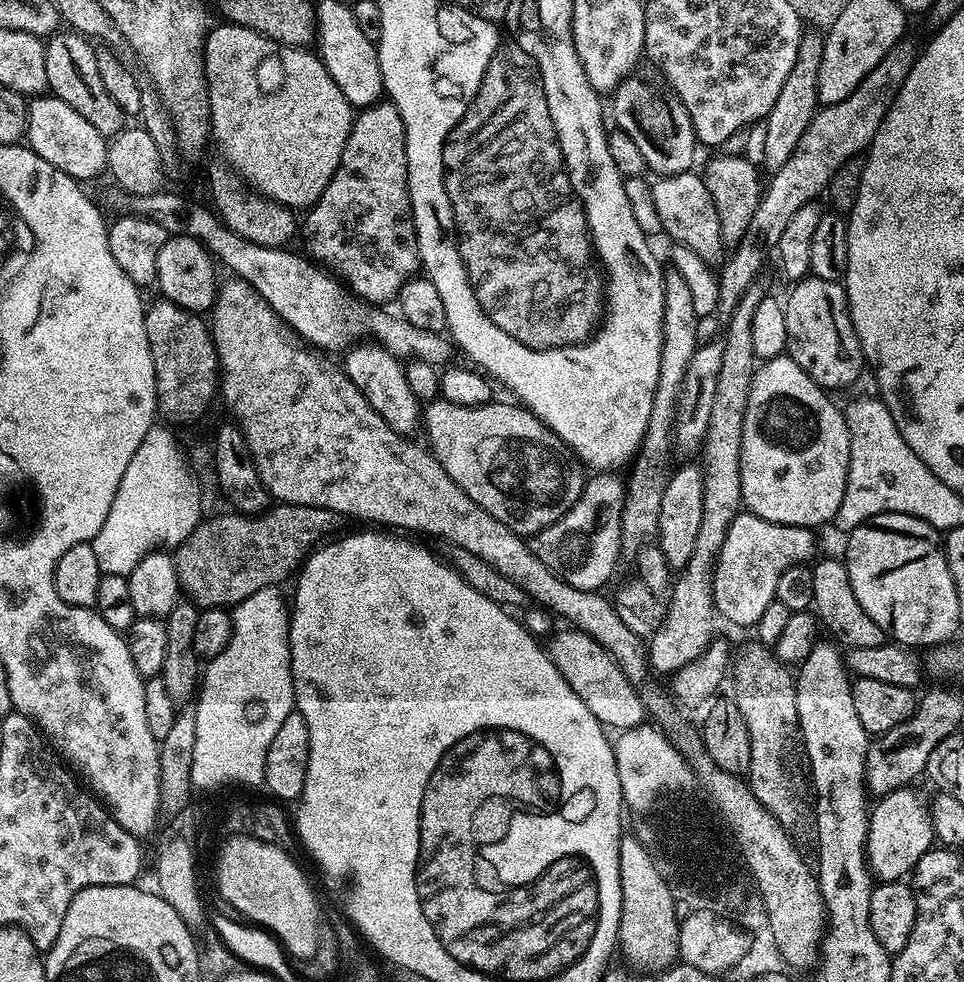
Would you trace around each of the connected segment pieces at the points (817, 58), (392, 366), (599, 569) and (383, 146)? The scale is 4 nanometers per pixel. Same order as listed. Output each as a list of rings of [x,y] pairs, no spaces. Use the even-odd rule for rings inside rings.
[[[801,35],[798,54],[794,58],[794,66],[790,74],[786,74],[786,82],[782,82],[782,91],[778,93],[778,99],[774,106],[768,111],[765,119],[766,124],[766,142],[763,143],[764,160],[762,168],[765,173],[773,174],[782,170],[794,154],[802,134],[806,134],[806,126],[816,117],[820,99],[818,98],[818,66],[822,66],[822,50],[824,41],[818,35]]]
[[[360,342],[355,346],[349,347],[343,353],[344,365],[342,371],[348,377],[348,381],[355,386],[359,392],[363,392],[366,402],[370,402],[370,406],[379,414],[386,422],[386,426],[390,426],[390,430],[394,430],[399,436],[408,436],[412,431],[417,431],[418,425],[422,420],[422,404],[417,400],[416,395],[410,390],[410,382],[406,382],[406,374],[404,373],[404,364],[397,357],[392,356],[385,350],[384,345],[379,342],[371,342],[372,344],[364,344],[368,342]]]
[[[592,474],[584,481],[584,489],[558,522],[546,526],[541,532],[531,537],[532,553],[562,582],[578,586],[578,590],[594,592],[603,589],[603,584],[616,572],[616,563],[622,557],[620,539],[622,538],[622,506],[626,495],[626,484],[623,479],[605,478]]]
[[[391,102],[369,104],[355,113],[338,170],[320,195],[320,201],[312,205],[307,216],[308,221],[302,224],[302,232],[308,235],[307,255],[323,265],[333,264],[360,291],[361,296],[369,300],[369,305],[379,305],[382,302],[379,300],[395,301],[404,284],[417,275],[421,267],[420,247],[416,241],[408,193],[406,130],[402,114],[398,114]]]

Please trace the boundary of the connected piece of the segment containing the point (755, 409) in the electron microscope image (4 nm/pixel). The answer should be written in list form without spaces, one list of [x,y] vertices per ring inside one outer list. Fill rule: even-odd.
[[[775,356],[772,360],[765,360],[757,367],[752,376],[752,389],[750,390],[750,402],[746,402],[746,422],[742,426],[742,454],[740,455],[740,499],[747,511],[753,512],[758,518],[766,518],[766,522],[778,522],[790,526],[802,526],[803,528],[815,529],[816,524],[824,524],[835,521],[838,506],[842,506],[842,498],[848,481],[848,463],[850,462],[850,434],[844,421],[841,405],[831,400],[825,389],[819,388],[794,362],[791,356]]]

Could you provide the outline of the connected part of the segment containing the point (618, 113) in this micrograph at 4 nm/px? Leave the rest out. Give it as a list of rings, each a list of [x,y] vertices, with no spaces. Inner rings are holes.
[[[651,70],[645,76],[629,74],[620,81],[611,93],[612,108],[610,104],[610,116],[616,119],[615,127],[624,132],[630,138],[634,138],[634,143],[638,150],[642,150],[642,158],[649,169],[652,168],[660,176],[673,176],[679,172],[687,172],[693,167],[692,159],[696,156],[698,141],[696,131],[690,122],[690,114],[686,106],[682,104],[676,91],[672,89],[664,77],[663,72]]]

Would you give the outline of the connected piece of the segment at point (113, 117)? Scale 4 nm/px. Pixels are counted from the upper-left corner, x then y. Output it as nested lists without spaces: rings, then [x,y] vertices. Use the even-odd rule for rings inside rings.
[[[57,30],[47,37],[44,49],[46,50],[46,78],[51,95],[57,96],[62,102],[74,106],[94,130],[98,130],[105,138],[115,135],[125,127],[126,115],[115,104],[114,99],[106,92],[99,73],[98,54],[91,48],[85,37],[79,32],[71,30]]]

